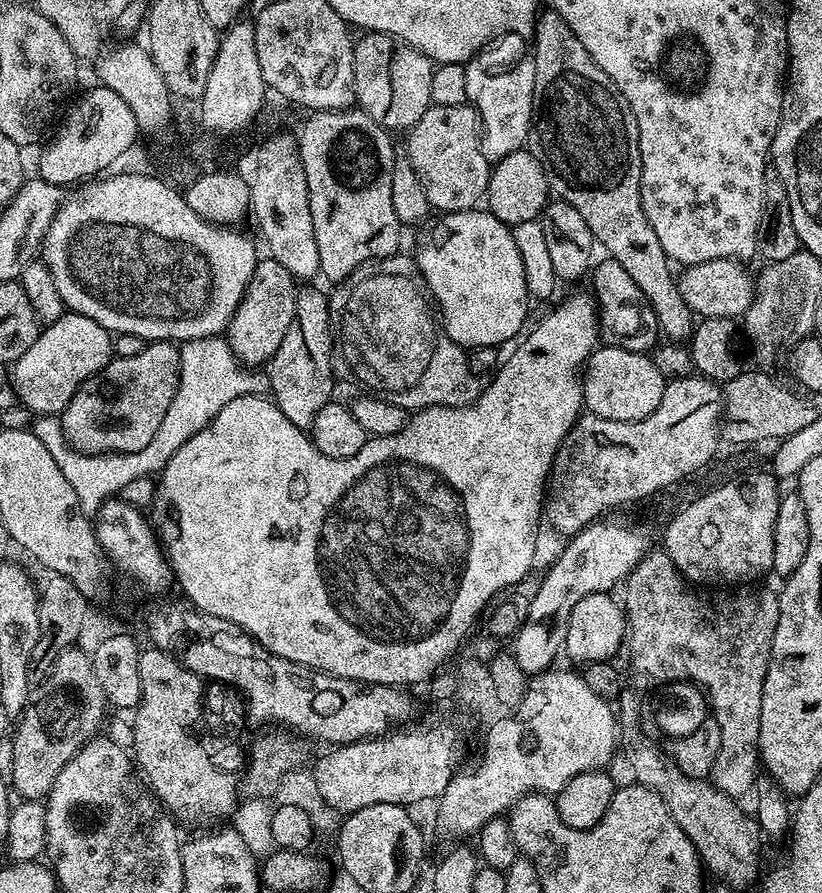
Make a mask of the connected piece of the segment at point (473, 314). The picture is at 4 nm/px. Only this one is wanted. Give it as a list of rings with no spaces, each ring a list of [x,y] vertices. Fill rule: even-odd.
[[[487,210],[445,212],[439,219],[429,230],[428,237],[421,242],[416,264],[424,275],[426,288],[428,283],[430,296],[432,291],[431,299],[434,304],[436,299],[444,315],[442,330],[465,350],[482,346],[494,348],[504,346],[507,340],[515,341],[521,335],[520,327],[528,316],[530,297],[526,286],[526,270],[522,268],[522,254],[518,252],[518,242],[512,237],[512,228],[494,218]]]

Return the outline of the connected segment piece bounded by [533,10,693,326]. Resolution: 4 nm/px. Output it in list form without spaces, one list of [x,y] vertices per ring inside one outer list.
[[[544,10],[537,15],[534,29],[536,40],[536,69],[534,70],[533,102],[538,109],[534,120],[534,136],[540,139],[538,155],[548,175],[548,187],[559,199],[565,200],[582,218],[590,230],[593,241],[605,248],[607,255],[640,287],[645,300],[656,313],[657,325],[664,326],[668,316],[693,315],[690,306],[680,293],[677,277],[672,276],[670,261],[662,250],[662,242],[658,242],[658,234],[654,234],[654,226],[646,218],[640,208],[640,183],[642,182],[642,158],[640,157],[640,135],[638,122],[634,118],[634,110],[630,110],[630,102],[614,86],[610,74],[590,58],[586,46],[578,42],[574,30],[566,26],[566,18],[555,10]]]

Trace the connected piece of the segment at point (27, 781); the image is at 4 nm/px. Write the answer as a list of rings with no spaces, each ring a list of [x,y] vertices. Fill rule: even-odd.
[[[69,646],[52,664],[48,675],[31,689],[23,712],[15,721],[13,742],[13,774],[10,781],[17,797],[43,801],[54,786],[58,774],[82,750],[87,740],[93,739],[104,720],[106,701],[98,678],[94,678],[91,655],[80,646]]]

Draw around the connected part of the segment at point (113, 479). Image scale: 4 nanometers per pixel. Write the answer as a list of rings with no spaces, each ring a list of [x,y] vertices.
[[[207,336],[205,340],[185,340],[179,345],[180,377],[178,390],[174,394],[174,402],[170,402],[170,410],[166,410],[166,418],[162,418],[162,426],[154,438],[150,438],[147,446],[137,452],[106,452],[103,456],[91,456],[78,452],[69,446],[64,438],[64,429],[55,415],[37,415],[30,431],[50,450],[50,458],[58,462],[58,470],[70,482],[74,494],[78,494],[78,502],[85,514],[100,511],[105,500],[115,497],[123,488],[131,486],[135,480],[144,480],[147,476],[155,477],[178,454],[178,449],[186,446],[198,430],[202,430],[226,406],[226,402],[234,402],[234,398],[258,396],[269,391],[268,373],[264,370],[253,370],[242,366],[232,352],[227,339]]]

